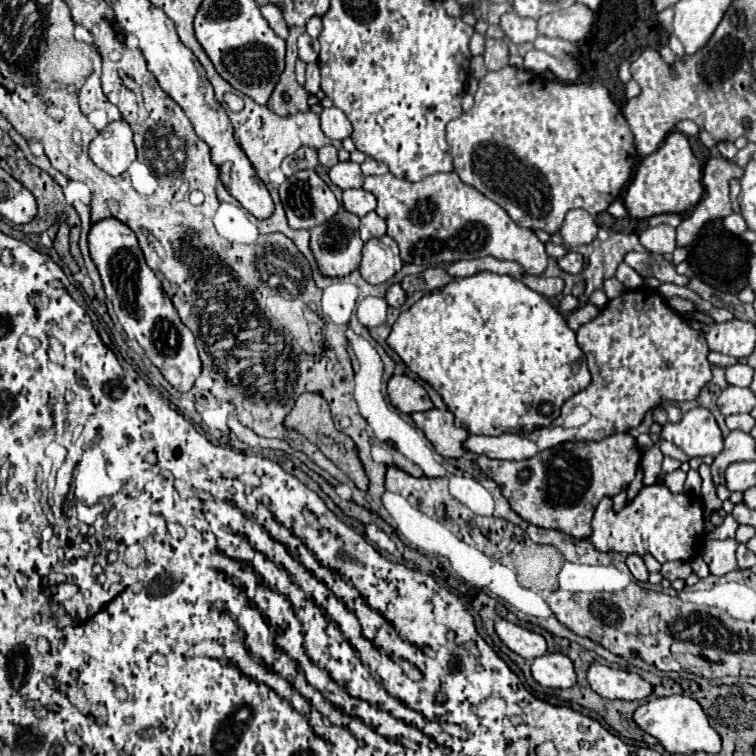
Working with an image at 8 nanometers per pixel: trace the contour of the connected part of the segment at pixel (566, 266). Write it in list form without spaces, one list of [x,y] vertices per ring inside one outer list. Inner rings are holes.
[[[568,250],[568,252],[566,252],[562,258],[558,258],[556,262],[558,262],[560,270],[564,270],[564,272],[568,272],[568,274],[580,274],[580,272],[584,270],[584,258],[582,258],[582,254],[572,252],[572,250]]]

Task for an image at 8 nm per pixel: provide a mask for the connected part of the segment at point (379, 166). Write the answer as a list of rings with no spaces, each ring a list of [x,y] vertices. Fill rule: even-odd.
[[[366,158],[364,164],[362,164],[362,172],[364,172],[364,176],[368,176],[368,174],[386,174],[388,166],[384,162],[374,160],[374,158]]]

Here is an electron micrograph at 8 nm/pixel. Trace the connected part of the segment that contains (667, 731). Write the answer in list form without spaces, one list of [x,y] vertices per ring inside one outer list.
[[[666,696],[648,700],[634,712],[634,722],[654,738],[670,752],[670,754],[694,754],[698,750],[704,752],[720,752],[722,740],[718,732],[710,726],[702,706],[690,698],[690,696]]]

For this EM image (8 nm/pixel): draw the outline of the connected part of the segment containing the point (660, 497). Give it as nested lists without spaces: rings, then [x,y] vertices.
[[[664,484],[644,486],[634,500],[628,500],[620,512],[612,508],[612,498],[606,496],[598,504],[594,518],[592,518],[592,534],[590,542],[598,552],[616,552],[616,554],[638,554],[646,556],[652,554],[660,564],[670,560],[694,560],[702,552],[704,544],[704,504],[702,498],[696,500],[688,494],[674,494]]]

